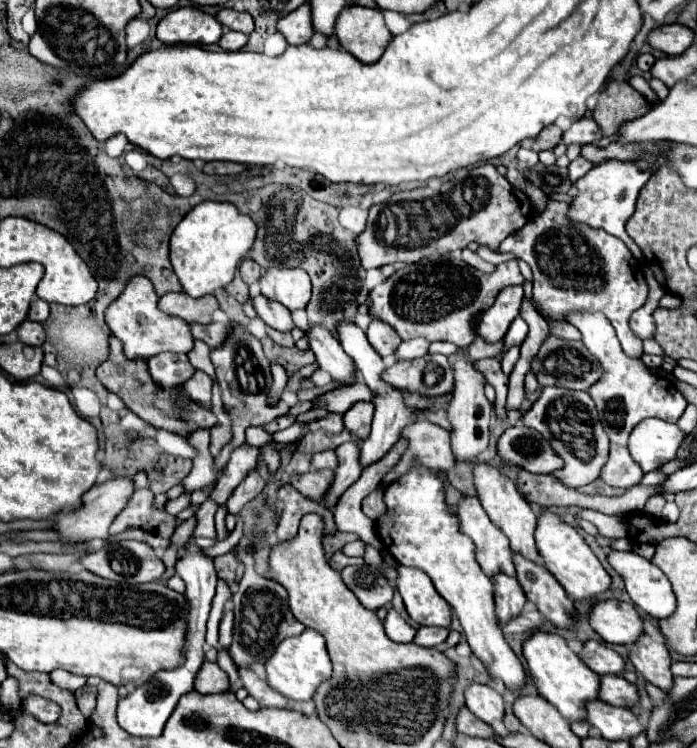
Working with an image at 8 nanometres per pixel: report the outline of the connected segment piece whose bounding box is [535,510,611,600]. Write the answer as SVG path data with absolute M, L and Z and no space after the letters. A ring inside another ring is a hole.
M543 510L537 516L535 542L537 542L537 550L543 558L543 564L547 566L547 570L557 578L557 582L565 588L565 592L573 600L593 598L593 596L609 590L609 586L611 586L609 574L605 572L605 568L601 566L597 556L591 552L591 548L587 546L583 536L571 524L563 522L559 518L559 514L555 514L551 510Z

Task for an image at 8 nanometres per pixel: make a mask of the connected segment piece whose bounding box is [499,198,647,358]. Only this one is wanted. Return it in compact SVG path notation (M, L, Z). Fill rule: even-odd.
M547 198L547 208L525 224L525 228L507 236L501 252L511 252L515 258L525 260L533 270L533 296L535 302L553 320L563 320L569 310L603 312L613 324L617 338L629 356L643 355L643 343L631 334L629 318L647 300L647 282L639 272L629 248L607 232L585 228L565 220L569 204Z

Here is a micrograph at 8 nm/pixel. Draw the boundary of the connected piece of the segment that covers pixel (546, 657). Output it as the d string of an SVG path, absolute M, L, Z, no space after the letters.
M537 630L523 642L523 656L527 660L529 676L533 678L537 692L567 720L585 720L585 700L597 698L599 676L585 666L585 662L567 646L567 642L559 634Z

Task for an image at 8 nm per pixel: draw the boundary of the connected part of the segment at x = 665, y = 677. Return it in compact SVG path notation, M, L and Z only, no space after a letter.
M649 634L639 636L639 640L629 650L629 660L633 662L635 670L651 684L661 690L669 690L673 684L671 674L671 656L663 642L653 640Z

